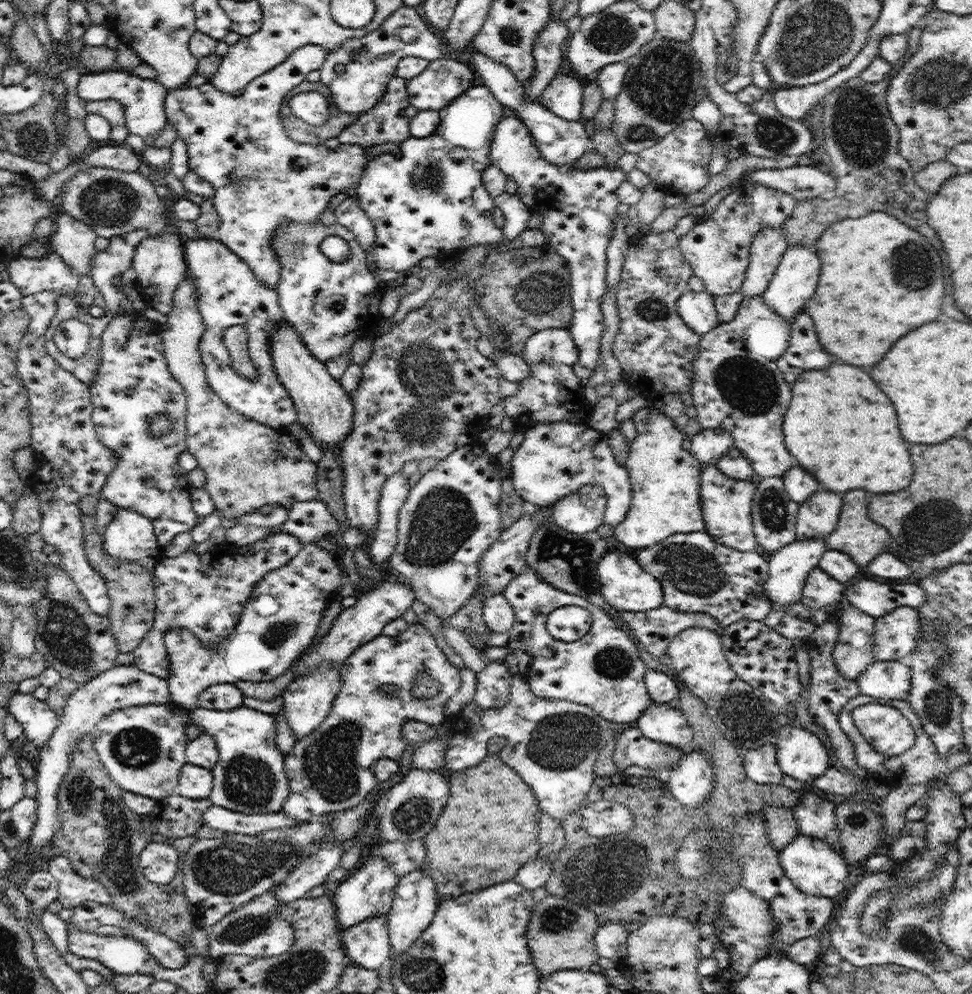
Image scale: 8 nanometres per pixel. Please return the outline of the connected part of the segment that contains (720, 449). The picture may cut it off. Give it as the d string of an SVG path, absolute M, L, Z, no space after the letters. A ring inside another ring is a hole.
M720 428L701 429L690 438L692 447L689 450L702 464L718 462L718 459L733 447L730 432Z

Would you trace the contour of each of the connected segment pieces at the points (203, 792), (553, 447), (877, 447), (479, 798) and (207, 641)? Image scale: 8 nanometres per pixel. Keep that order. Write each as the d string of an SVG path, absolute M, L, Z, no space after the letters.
M186 763L180 771L177 793L191 799L203 799L210 796L213 789L211 769Z
M558 422L538 424L524 435L524 442L514 450L510 478L526 505L550 509L586 484L600 484L607 499L603 523L614 528L626 518L631 506L632 485L627 468L614 458L608 434L597 432L587 422Z
M832 364L826 370L806 370L806 372L800 374L800 378L792 384L792 404L790 404L786 418L784 418L784 442L786 442L786 448L790 450L790 454L800 462L800 466L806 468L810 474L814 474L816 480L832 492L846 492L846 490L852 490L852 488L866 488L870 492L896 492L896 490L906 488L912 482L912 460L910 460L908 446L906 446L906 442L904 442L904 438L898 430L898 418L896 418L892 402L874 384L870 374L866 374L864 370L850 366L850 364Z
M498 754L486 756L478 768L468 768L462 772L450 774L450 798L440 814L434 830L424 838L426 842L426 860L421 864L421 869L434 878L438 888L438 898L452 898L464 892L474 892L478 888L486 888L490 884L498 884L502 880L510 880L516 876L522 864L534 860L540 844L540 808L534 792L522 780L522 776L512 770Z
M276 532L244 546L224 542L205 550L205 554L188 550L175 558L162 558L153 570L155 619L152 628L133 651L133 664L138 669L168 680L172 664L165 650L166 632L184 626L196 635L203 646L213 646L225 640L234 632L240 613L248 602L246 588L262 579L266 573L286 565L300 549L302 542L294 534Z

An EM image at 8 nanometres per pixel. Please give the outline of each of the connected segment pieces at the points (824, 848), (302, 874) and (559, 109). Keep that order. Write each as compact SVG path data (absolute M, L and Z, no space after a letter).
M798 833L784 850L779 852L780 867L798 890L812 896L834 898L845 889L849 877L848 864L841 852L821 838Z
M345 845L322 846L318 853L306 858L286 879L278 886L276 897L281 905L288 904L307 895L314 887L323 885L328 874L342 865L342 858L346 854Z
M559 72L544 88L538 103L566 120L581 120L585 81L576 73Z

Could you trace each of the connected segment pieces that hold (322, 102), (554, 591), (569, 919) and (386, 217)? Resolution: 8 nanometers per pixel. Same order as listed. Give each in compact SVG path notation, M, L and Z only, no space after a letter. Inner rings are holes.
M312 89L295 93L289 100L292 112L311 126L320 126L328 120L328 100L322 90Z
M526 564L518 576L506 585L503 595L511 604L516 619L510 629L507 648L518 660L518 672L538 698L570 700L590 706L598 716L610 722L636 722L640 713L654 701L645 686L647 667L640 659L638 646L602 609L586 597L576 596L544 581ZM576 605L588 609L593 621L580 642L564 643L546 630L548 615L560 606Z
M548 895L541 902L537 902L526 934L534 964L541 978L553 974L558 969L585 970L596 963L599 954L596 952L594 935L600 926L594 912L569 900Z
M475 83L446 108L441 108L440 124L430 136L418 138L410 135L400 143L400 151L396 155L384 152L370 158L355 192L360 208L374 224L376 241L370 253L380 268L402 272L410 270L424 258L438 258L443 264L448 259L458 260L470 246L497 243L504 239L502 229L496 227L492 216L495 207L493 198L482 180L484 170L492 164L490 145L504 112L506 108L498 102L492 91L482 83Z

